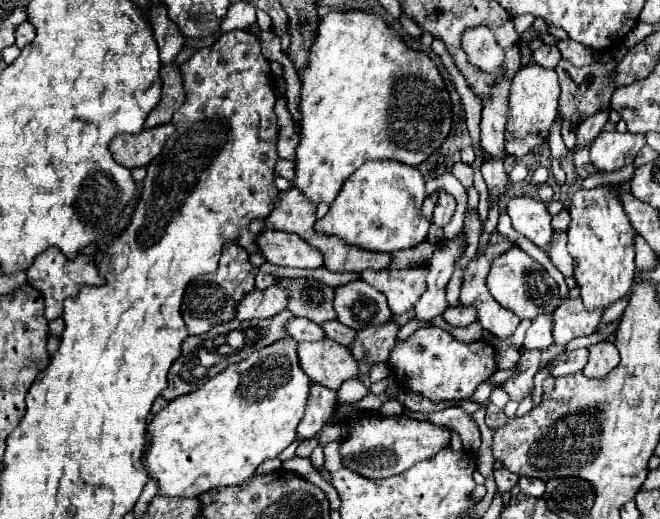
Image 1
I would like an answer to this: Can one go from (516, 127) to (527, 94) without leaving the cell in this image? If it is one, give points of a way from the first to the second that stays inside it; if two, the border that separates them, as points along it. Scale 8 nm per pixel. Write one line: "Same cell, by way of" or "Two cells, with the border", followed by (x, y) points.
Same cell, by way of (527, 111)

